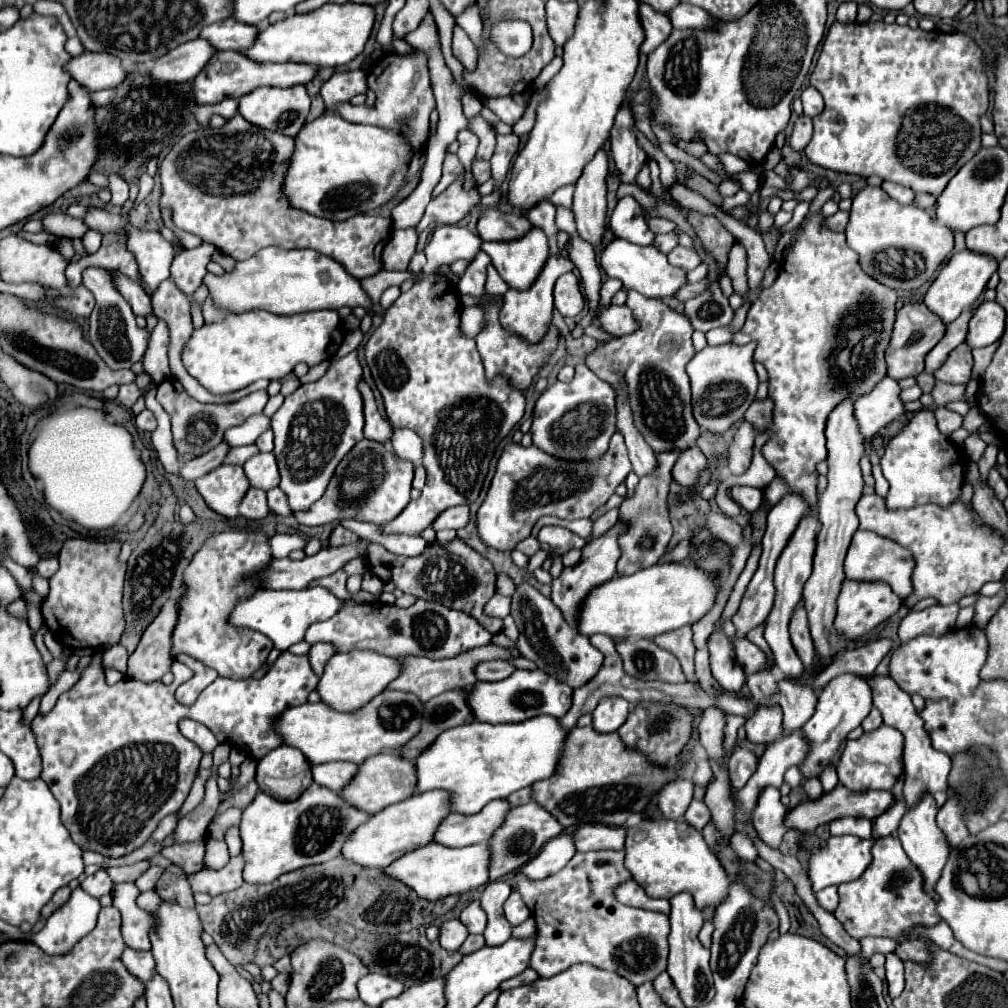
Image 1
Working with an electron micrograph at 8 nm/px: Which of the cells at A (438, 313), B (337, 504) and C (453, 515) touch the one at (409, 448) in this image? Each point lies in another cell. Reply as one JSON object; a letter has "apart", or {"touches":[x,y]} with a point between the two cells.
{"A":{"touches":[417,435]},"B":{"touches":[404,458]},"C":"apart"}

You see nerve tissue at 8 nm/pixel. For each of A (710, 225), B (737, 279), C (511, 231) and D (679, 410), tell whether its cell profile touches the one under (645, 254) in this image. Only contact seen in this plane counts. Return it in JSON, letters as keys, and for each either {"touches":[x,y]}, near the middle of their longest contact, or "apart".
{"A":"apart","B":"apart","C":"apart","D":{"touches":[643,295]}}

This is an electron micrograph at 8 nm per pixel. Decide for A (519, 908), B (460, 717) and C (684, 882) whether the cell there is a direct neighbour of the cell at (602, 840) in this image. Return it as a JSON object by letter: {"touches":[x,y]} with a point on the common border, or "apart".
{"A":"apart","B":"apart","C":{"touches":[625,838]}}

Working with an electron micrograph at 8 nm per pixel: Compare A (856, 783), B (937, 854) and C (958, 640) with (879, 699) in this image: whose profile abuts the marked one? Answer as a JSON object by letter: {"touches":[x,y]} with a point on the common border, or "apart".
{"A":{"touches":[903,739]},"B":{"touches":[929,793]},"C":{"touches":[898,685]}}

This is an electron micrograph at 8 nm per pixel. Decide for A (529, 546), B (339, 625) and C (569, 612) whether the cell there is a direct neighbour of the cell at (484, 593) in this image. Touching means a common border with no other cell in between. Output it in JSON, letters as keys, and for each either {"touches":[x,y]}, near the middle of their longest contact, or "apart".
{"A":"apart","B":{"touches":[460,610]},"C":"apart"}

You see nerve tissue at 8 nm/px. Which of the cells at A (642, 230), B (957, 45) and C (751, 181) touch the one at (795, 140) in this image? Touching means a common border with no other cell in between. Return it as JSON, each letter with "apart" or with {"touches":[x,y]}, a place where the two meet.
{"A":"apart","B":{"touches":[811,136]},"C":"apart"}

